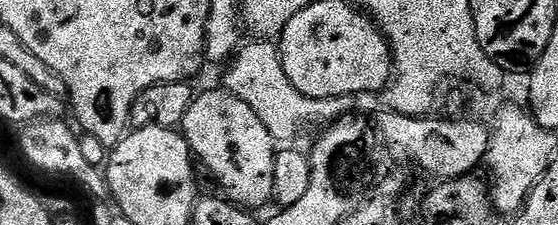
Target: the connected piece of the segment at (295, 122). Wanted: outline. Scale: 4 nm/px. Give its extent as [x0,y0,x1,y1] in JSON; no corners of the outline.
[224,41,330,142]

